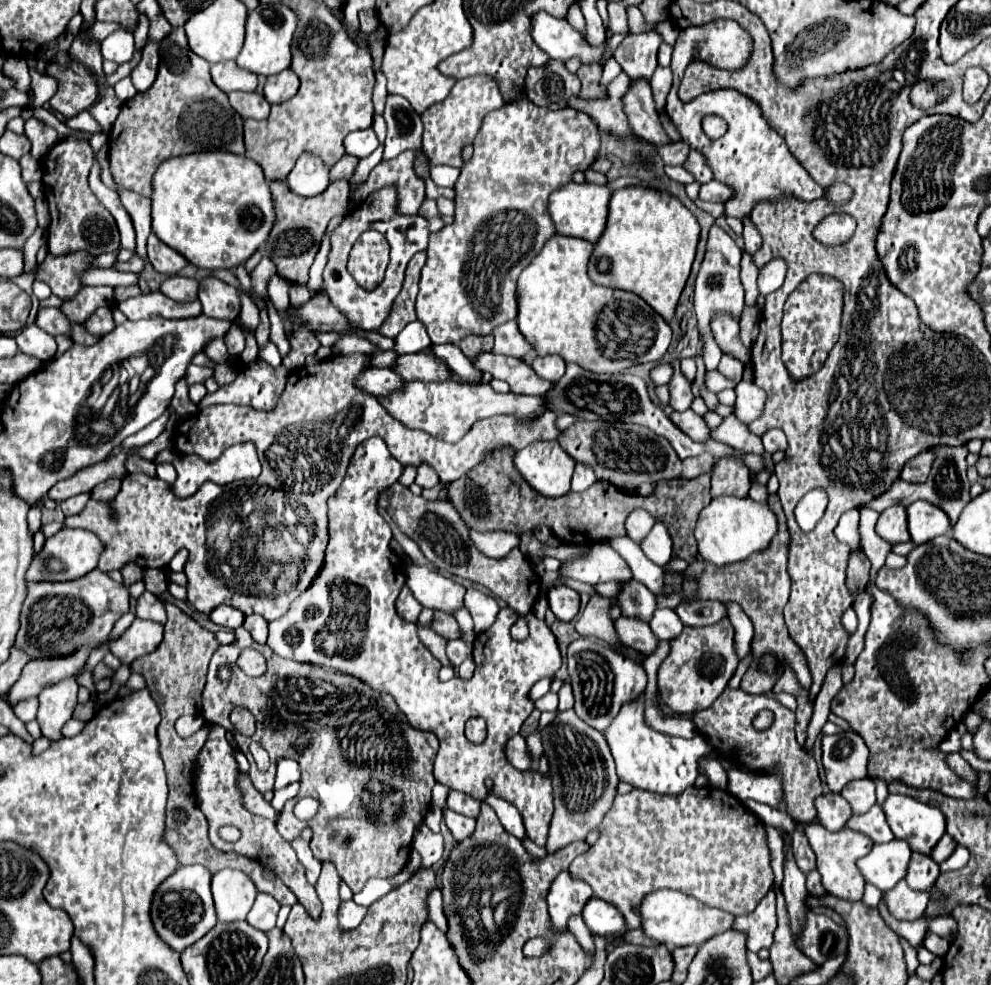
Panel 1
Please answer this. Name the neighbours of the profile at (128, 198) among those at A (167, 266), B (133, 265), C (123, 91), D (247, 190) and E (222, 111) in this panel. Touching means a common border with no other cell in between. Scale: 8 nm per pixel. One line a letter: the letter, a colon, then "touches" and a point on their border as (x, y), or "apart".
A: touches (145, 247)
B: touches (140, 256)
C: apart
D: touches (150, 214)
E: touches (134, 192)

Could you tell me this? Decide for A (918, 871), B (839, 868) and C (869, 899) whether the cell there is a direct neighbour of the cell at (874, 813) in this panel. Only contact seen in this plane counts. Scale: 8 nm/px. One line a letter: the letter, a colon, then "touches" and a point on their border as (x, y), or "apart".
A: apart
B: touches (861, 832)
C: apart

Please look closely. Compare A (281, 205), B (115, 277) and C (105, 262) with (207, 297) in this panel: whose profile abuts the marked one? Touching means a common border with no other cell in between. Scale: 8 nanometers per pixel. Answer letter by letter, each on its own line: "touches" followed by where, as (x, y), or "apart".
A: apart
B: apart
C: apart

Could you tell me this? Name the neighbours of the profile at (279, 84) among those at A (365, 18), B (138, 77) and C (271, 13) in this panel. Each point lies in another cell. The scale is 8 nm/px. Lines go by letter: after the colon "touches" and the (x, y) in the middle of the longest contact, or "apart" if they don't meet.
A: apart
B: apart
C: touches (278, 72)

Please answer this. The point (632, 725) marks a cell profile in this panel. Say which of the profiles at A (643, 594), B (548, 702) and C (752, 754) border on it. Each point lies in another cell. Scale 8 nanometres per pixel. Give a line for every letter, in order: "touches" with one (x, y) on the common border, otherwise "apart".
A: apart
B: apart
C: touches (706, 741)

